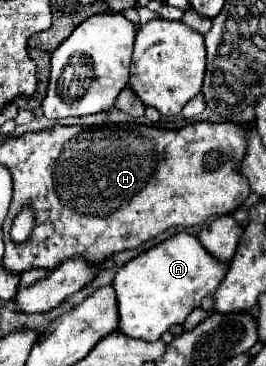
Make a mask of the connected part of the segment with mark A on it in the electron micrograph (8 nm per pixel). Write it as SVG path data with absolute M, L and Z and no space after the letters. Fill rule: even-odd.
M177 233L175 237L137 255L125 263L113 279L119 309L119 331L143 341L161 339L163 333L171 331L171 327L183 325L187 315L199 307L201 299L217 289L227 267L229 265L217 265L217 261L201 249L201 243L187 233Z

